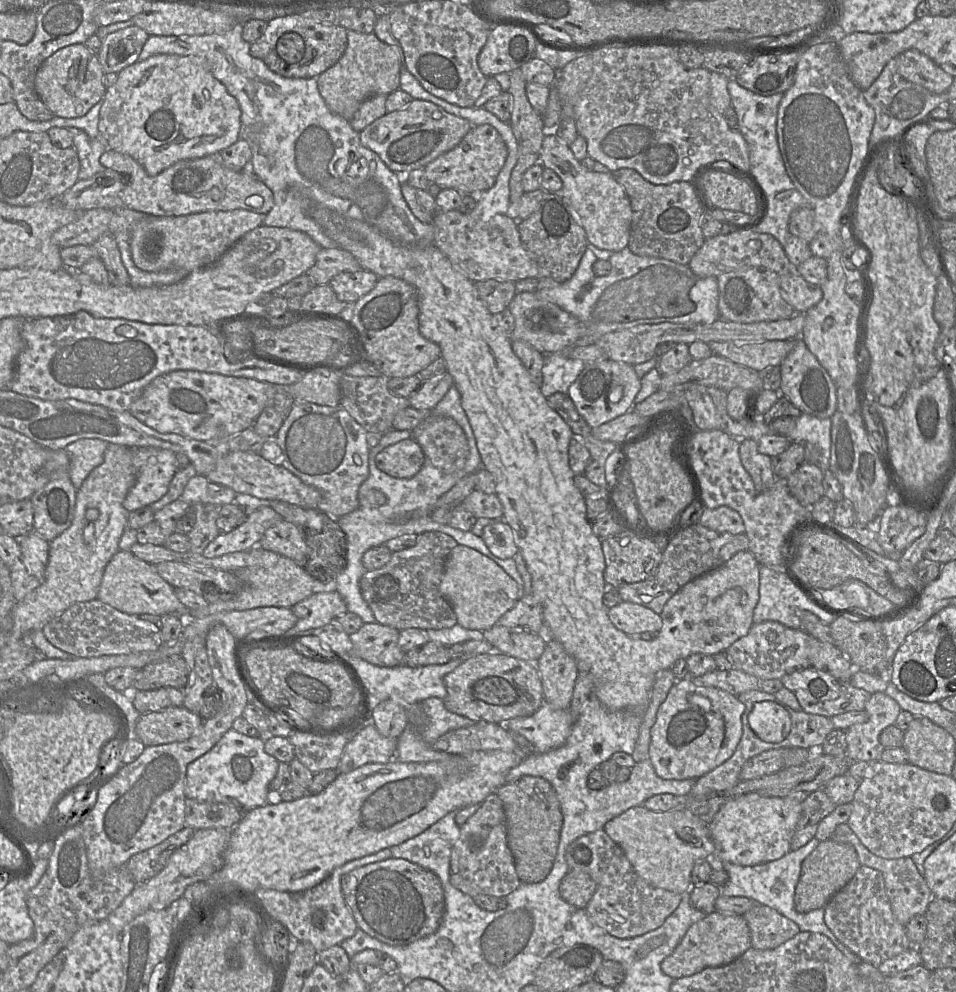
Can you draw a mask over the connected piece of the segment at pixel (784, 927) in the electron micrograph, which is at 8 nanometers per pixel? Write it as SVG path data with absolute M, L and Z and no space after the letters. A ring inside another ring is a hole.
M755 905L742 916L750 930L751 946L758 950L775 949L800 932L796 923L765 905Z

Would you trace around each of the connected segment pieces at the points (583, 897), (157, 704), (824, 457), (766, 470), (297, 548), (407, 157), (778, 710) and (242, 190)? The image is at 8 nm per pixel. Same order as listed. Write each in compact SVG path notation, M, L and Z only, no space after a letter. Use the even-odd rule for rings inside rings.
M570 870L561 880L562 899L580 909L585 909L596 891L595 881L586 873Z
M161 687L153 690L138 690L132 703L140 714L156 712L168 707L183 706L184 689Z
M802 413L796 417L795 428L786 436L791 442L810 444L820 454L820 465L823 471L829 469L831 455L831 418L816 418Z
M740 439L739 456L757 490L764 491L775 483L776 476L773 473L771 457L758 451L757 441Z
M281 519L264 533L260 547L304 566L308 548L300 527Z
M412 99L406 107L384 114L365 127L359 134L362 146L375 152L390 170L403 176L413 169L423 169L438 156L453 149L473 126L468 120L448 113L432 102Z
M763 701L754 705L748 720L759 739L774 745L786 739L791 731L791 718L786 708L779 701Z
M107 149L101 155L100 163L120 175L114 177L113 181L123 184L123 205L150 216L176 217L235 209L246 209L266 215L274 206L272 191L250 170L231 170L217 155L178 161L155 176L147 174L144 167L131 156L113 150Z

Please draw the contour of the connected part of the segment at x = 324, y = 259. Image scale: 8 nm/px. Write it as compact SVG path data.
M321 248L316 256L315 264L305 274L314 285L328 284L329 281L342 272L357 272L362 270L357 259L348 251L339 248Z

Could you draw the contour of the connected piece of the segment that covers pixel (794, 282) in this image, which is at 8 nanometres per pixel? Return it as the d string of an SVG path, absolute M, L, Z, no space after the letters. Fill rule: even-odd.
M796 271L783 275L780 292L784 300L798 313L804 314L815 306L823 296L820 286L807 282Z

